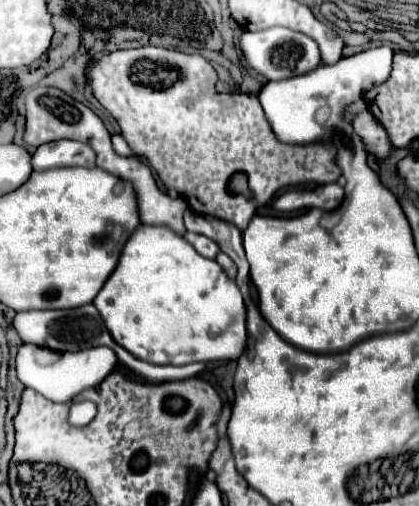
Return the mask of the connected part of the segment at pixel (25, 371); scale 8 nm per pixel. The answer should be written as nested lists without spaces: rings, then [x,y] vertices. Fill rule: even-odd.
[[[22,344],[16,356],[16,372],[18,380],[52,402],[70,402],[82,390],[96,388],[108,374],[114,372],[118,364],[116,354],[110,348],[96,346],[78,352],[52,352],[48,348],[40,348],[36,344]]]

